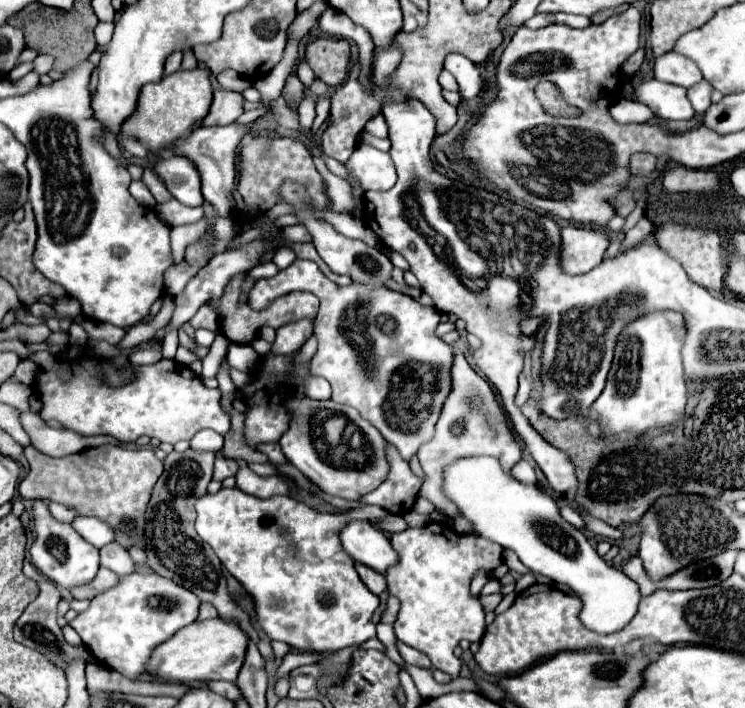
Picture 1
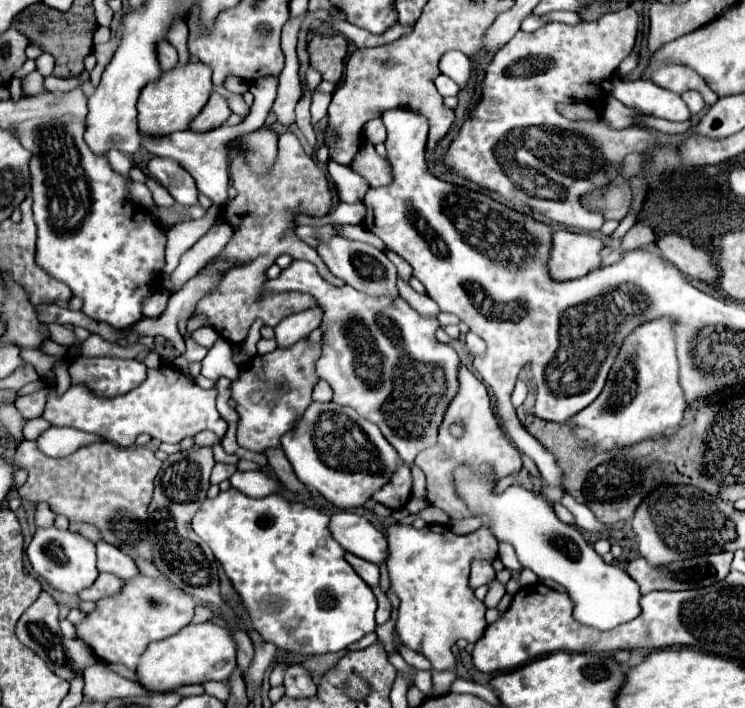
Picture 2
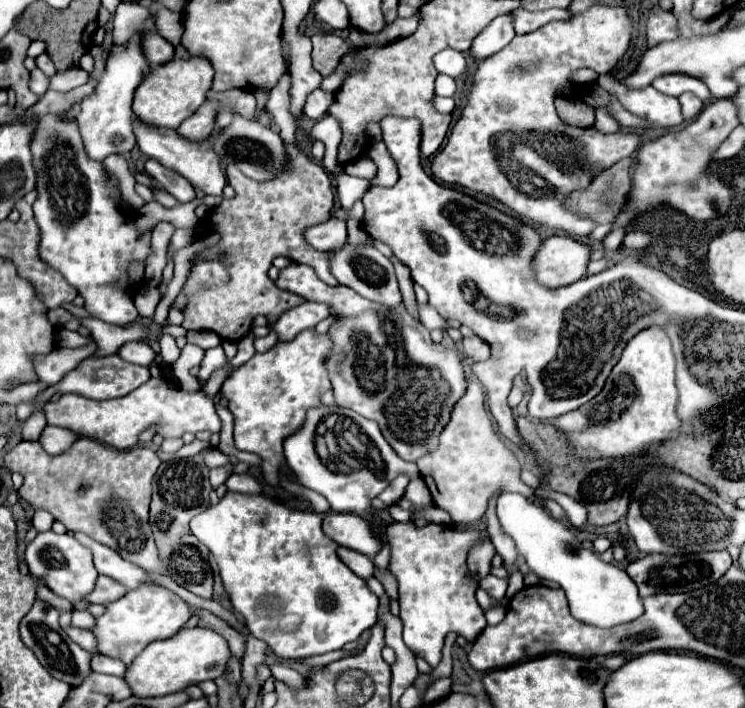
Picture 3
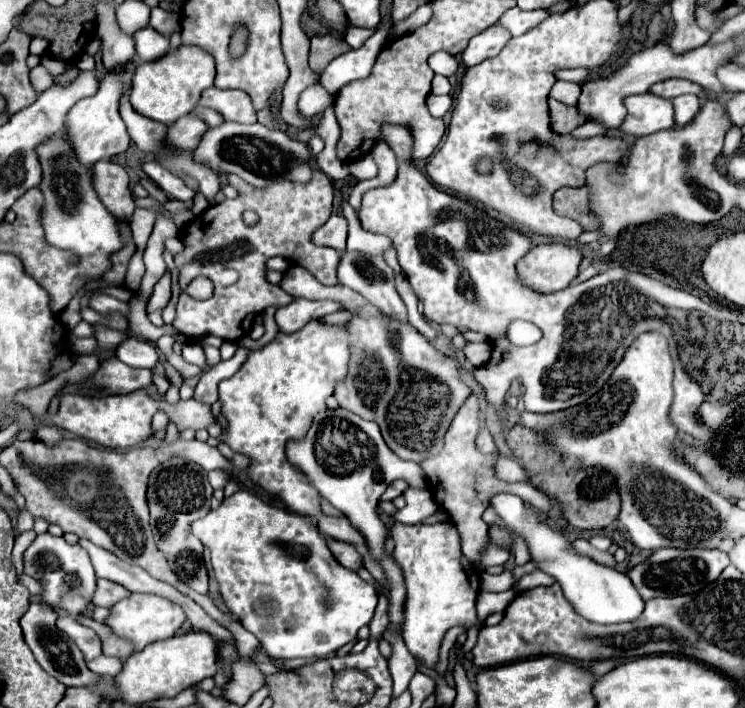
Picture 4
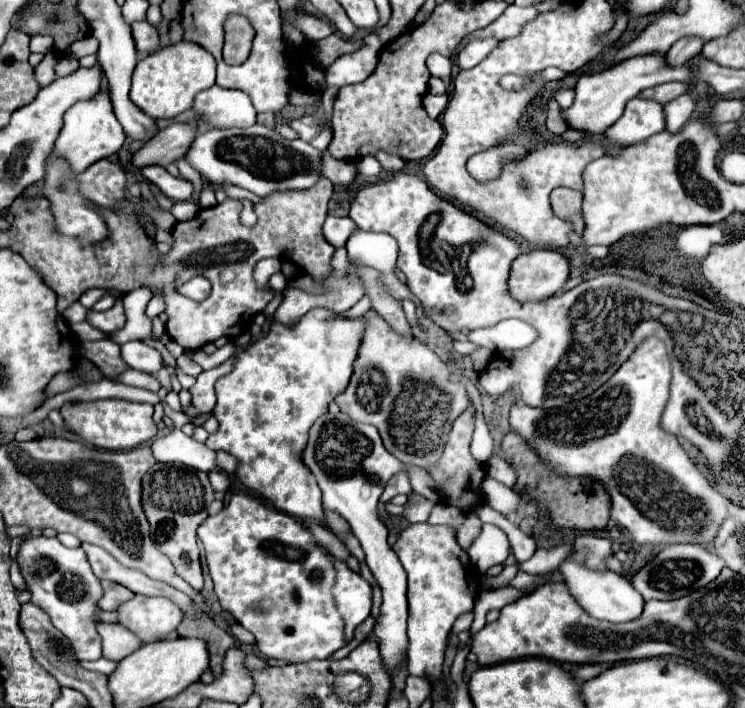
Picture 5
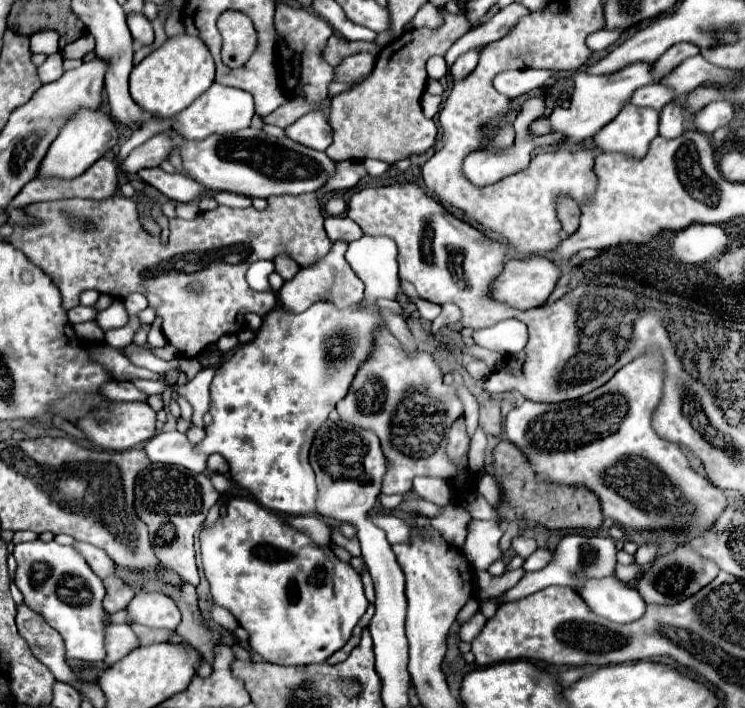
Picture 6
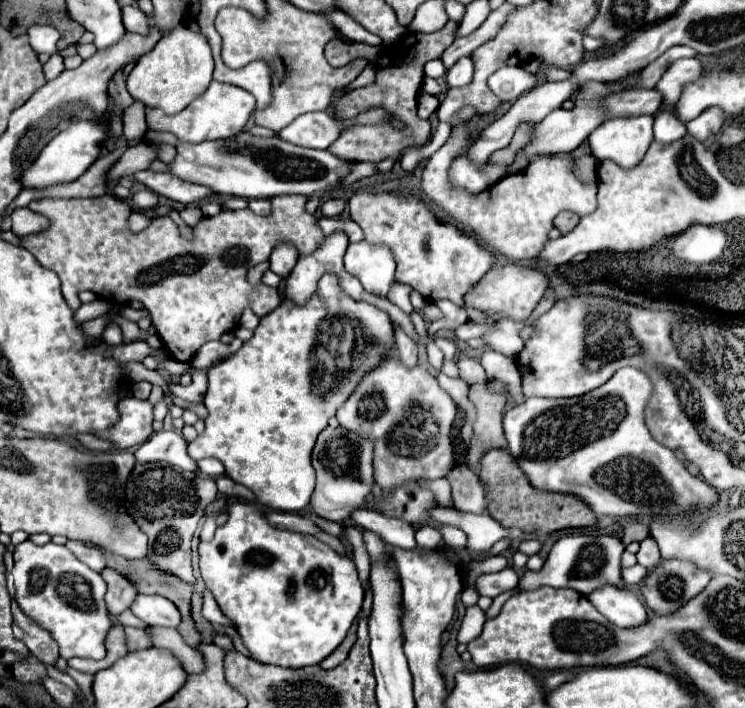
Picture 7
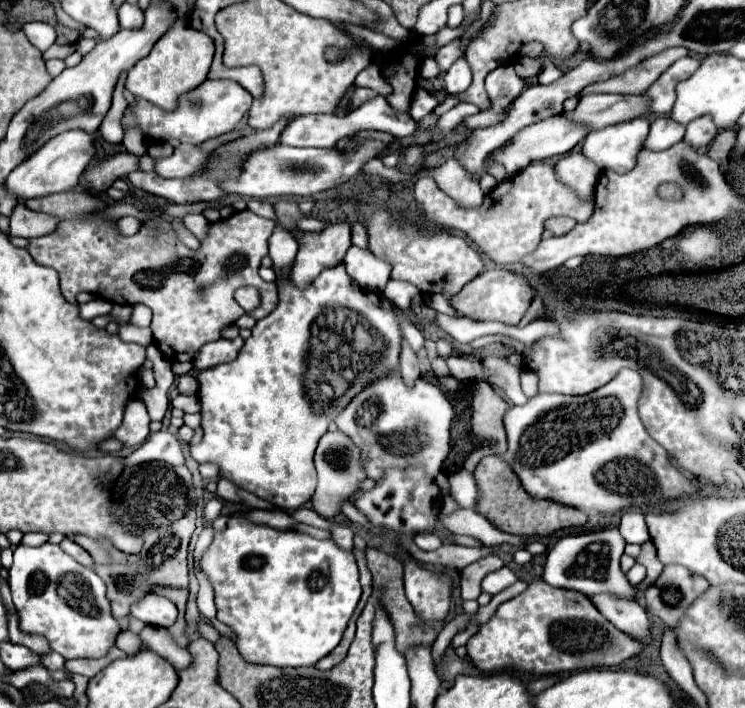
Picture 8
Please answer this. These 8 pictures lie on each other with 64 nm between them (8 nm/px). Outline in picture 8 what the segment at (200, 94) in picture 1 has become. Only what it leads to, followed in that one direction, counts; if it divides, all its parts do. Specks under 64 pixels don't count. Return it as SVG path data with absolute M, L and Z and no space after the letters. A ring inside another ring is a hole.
M176 20L172 28L154 44L152 52L128 72L126 90L164 110L174 110L176 98L182 92L190 92L192 88L206 80L212 58L214 58L214 40L206 36L206 32L192 28L186 20Z

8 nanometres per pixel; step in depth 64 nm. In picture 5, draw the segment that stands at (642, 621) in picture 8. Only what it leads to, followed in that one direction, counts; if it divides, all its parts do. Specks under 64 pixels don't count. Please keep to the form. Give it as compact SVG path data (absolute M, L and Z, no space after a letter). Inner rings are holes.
M564 560L560 564L560 572L564 574L566 586L572 596L592 618L608 622L630 622L636 620L644 610L644 598L636 592L636 588L626 576L620 576L616 572L592 572L572 560Z

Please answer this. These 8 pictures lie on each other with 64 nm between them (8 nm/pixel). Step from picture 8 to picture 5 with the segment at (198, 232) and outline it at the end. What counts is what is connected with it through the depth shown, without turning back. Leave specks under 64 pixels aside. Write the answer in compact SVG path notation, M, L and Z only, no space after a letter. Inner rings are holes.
M188 200L188 202L176 202L170 212L172 212L172 216L176 220L192 220L198 214L198 206L192 200Z

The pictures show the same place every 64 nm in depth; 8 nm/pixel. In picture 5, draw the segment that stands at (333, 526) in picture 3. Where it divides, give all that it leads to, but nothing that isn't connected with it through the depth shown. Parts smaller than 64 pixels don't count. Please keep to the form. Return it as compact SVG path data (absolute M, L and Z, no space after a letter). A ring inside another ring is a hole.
M312 308L294 326L270 320L268 332L238 352L232 372L218 378L214 384L218 398L214 406L218 430L208 436L206 446L214 452L224 450L232 454L238 460L234 476L280 512L324 522L324 510L320 508L320 488L312 472L302 462L302 452L306 448L312 424L326 414L328 404L346 390L354 362L358 358L364 328L366 324L362 318L348 318L328 308Z

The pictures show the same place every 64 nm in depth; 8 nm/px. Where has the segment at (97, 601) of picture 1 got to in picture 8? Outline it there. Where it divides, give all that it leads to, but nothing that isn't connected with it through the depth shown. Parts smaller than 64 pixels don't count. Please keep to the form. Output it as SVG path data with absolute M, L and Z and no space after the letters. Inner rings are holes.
M148 594L140 604L132 606L132 616L150 624L150 626L162 626L168 628L176 622L178 610L172 600L168 600L162 594Z

